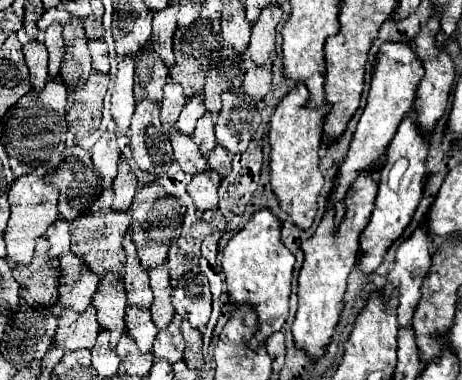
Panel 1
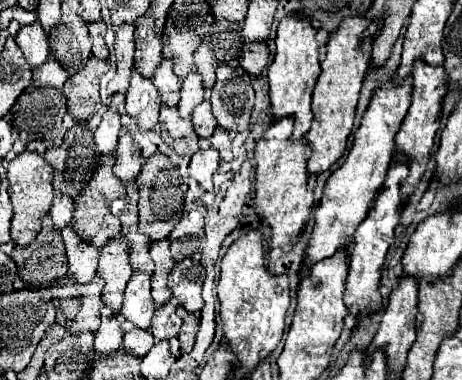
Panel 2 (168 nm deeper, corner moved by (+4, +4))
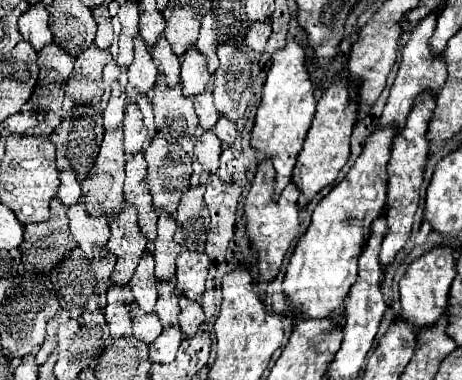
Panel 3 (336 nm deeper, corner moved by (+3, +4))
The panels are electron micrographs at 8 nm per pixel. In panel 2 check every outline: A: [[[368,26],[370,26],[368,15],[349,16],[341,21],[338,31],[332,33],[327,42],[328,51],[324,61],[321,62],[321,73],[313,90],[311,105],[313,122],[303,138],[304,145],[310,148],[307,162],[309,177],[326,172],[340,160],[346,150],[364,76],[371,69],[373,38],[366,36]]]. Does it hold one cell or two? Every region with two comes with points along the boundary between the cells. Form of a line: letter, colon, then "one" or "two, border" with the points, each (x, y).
A: one

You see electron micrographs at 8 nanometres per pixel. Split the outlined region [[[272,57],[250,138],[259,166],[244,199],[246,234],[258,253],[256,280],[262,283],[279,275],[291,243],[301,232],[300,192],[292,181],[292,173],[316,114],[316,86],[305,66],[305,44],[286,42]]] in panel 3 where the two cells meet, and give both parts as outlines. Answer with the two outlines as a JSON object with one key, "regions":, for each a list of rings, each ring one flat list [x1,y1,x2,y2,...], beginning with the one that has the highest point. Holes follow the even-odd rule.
{"regions":[[[286,42,273,54,273,59,267,81,263,86,263,96,254,117,254,127,251,131,251,146,256,150,258,161,270,158,276,170,274,199,290,182,297,161,297,155,301,152,307,132,313,125,316,114,315,84,305,66,308,53,305,44]],[[270,158,259,161,258,165,255,177,252,179,251,188,244,199,244,217,246,234,258,253,256,280,267,283,279,275,280,269,285,266,283,259,285,259,291,243,301,232,301,220,299,217,301,207,298,204,300,192,292,181,282,190,278,199,274,199,275,167,273,167]]]}

